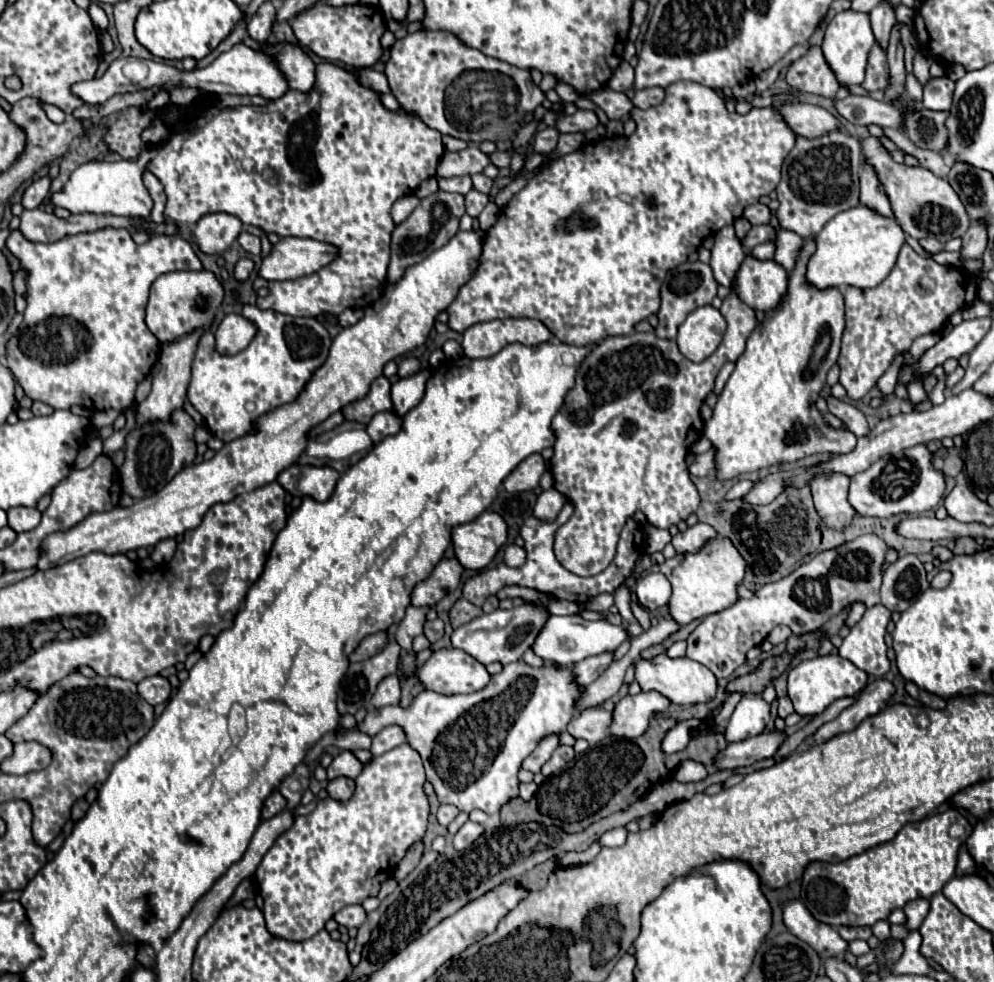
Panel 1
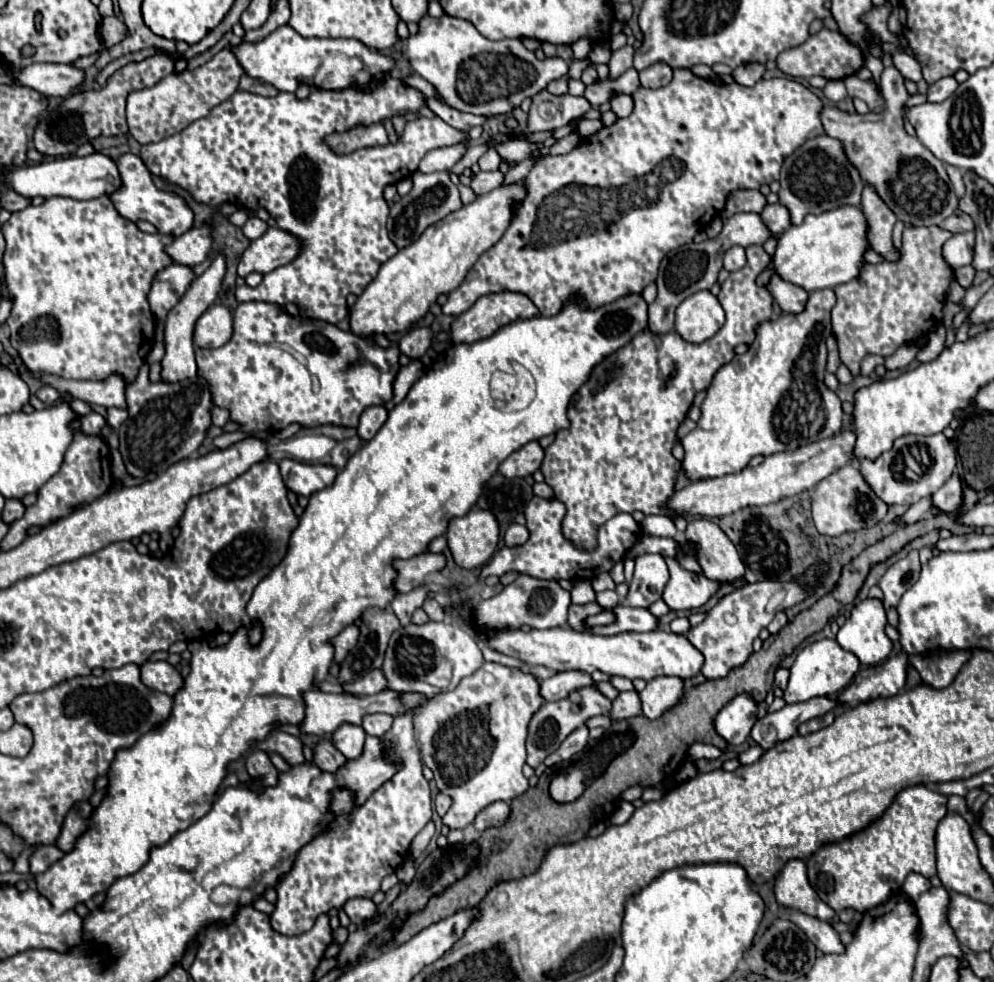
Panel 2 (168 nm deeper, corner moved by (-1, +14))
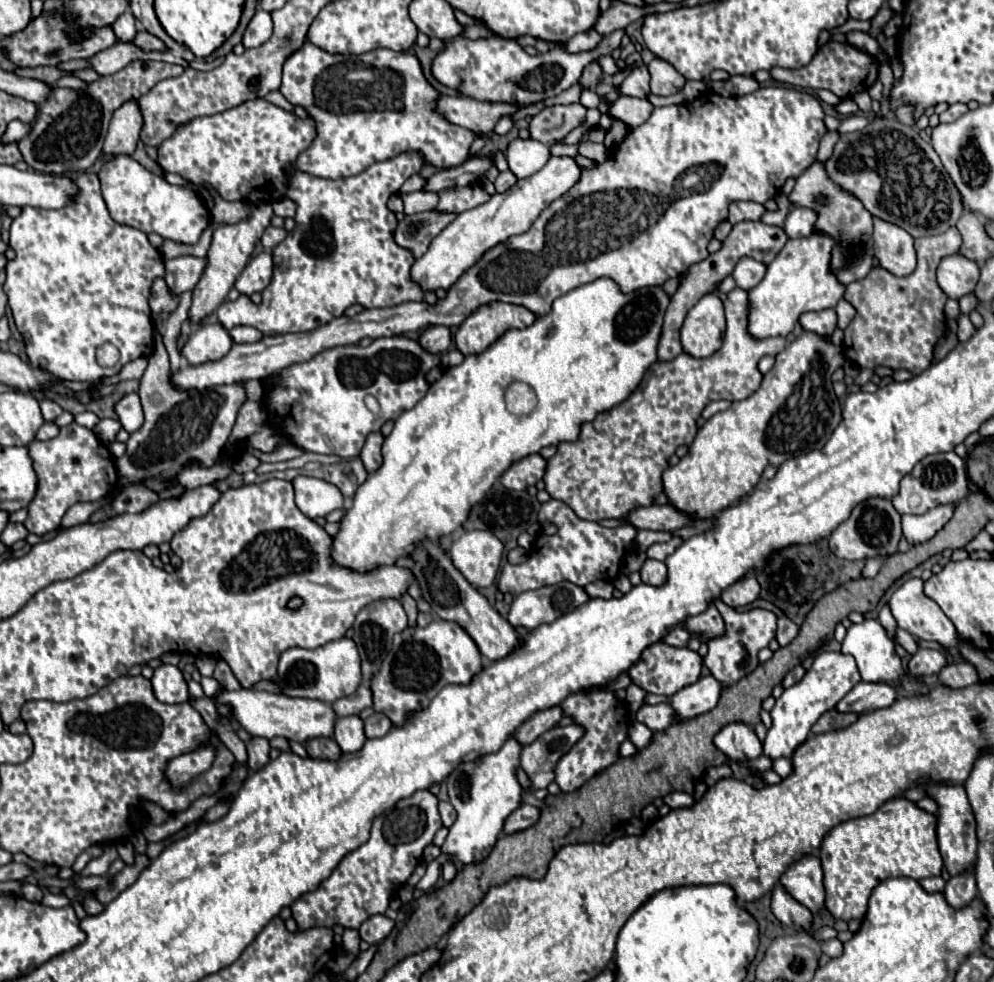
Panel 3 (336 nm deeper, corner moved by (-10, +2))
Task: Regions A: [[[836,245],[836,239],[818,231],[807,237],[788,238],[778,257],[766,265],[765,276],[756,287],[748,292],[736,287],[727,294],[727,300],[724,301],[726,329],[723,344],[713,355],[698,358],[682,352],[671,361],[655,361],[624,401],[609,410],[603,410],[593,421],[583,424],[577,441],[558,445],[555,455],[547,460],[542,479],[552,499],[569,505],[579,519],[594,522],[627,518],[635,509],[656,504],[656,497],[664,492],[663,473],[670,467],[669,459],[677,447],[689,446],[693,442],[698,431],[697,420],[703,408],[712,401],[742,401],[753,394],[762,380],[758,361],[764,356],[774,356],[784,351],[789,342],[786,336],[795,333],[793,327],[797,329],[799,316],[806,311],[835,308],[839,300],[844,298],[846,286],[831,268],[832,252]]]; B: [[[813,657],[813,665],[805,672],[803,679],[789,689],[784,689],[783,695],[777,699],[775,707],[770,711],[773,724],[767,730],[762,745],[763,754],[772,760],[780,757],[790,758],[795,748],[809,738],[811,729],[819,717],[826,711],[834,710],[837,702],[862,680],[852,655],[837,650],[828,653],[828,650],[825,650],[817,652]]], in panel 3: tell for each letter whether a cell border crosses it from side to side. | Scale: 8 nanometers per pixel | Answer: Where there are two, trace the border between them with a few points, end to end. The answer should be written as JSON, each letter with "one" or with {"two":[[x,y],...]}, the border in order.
{"A":{"two":[[748,292],[749,312],[747,329],[758,338],[776,335],[785,338]]},"B":"one"}

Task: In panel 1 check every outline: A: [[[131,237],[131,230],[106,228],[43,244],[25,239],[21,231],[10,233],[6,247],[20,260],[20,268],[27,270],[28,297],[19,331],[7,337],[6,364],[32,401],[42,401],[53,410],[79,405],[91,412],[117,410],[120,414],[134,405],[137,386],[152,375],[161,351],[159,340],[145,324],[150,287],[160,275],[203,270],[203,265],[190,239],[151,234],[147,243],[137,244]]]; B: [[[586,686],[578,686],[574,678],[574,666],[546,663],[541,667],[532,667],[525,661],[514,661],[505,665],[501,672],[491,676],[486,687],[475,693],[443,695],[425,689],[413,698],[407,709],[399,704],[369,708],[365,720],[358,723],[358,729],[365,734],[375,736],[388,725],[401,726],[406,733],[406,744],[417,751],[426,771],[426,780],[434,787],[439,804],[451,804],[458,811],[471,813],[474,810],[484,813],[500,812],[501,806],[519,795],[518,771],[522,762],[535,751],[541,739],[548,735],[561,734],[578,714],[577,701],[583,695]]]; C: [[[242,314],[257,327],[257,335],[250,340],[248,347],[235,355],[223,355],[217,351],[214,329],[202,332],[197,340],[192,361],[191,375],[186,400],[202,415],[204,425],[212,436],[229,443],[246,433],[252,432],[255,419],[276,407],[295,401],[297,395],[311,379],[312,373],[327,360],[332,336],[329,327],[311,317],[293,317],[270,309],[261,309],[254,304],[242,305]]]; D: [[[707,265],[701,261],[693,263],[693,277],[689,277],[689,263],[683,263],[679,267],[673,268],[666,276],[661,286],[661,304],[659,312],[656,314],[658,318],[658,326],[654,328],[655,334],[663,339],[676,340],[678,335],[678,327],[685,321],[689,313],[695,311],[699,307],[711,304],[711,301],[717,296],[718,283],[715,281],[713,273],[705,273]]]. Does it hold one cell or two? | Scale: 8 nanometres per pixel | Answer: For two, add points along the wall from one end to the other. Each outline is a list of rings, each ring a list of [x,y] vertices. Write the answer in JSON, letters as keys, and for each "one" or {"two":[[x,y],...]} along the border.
{"A":"one","B":"one","C":"one","D":"one"}

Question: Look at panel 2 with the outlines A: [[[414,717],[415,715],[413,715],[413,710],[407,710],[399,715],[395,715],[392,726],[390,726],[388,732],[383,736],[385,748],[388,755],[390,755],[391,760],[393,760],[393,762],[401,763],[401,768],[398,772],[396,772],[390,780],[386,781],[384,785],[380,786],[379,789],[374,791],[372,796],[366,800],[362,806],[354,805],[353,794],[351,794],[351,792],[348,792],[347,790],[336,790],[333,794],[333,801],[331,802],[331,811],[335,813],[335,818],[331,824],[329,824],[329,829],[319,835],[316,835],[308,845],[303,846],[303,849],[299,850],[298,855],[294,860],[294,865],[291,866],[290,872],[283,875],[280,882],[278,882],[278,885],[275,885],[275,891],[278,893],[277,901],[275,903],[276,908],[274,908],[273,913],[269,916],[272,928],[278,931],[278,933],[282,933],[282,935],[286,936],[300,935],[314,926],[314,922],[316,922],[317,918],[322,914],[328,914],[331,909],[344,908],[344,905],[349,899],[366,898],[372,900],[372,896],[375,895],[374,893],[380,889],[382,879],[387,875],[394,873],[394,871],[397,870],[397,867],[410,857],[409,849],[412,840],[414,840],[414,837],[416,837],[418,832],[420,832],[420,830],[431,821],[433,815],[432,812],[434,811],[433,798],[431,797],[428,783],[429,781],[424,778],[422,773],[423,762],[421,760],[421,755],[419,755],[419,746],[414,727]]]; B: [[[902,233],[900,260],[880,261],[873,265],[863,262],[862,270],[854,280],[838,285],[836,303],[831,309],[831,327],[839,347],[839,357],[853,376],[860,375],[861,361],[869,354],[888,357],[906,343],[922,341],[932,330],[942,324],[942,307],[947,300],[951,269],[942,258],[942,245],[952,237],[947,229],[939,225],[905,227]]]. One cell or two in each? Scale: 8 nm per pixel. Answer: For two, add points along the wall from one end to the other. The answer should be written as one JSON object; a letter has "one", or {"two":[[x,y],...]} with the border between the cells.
{"A":"one","B":"one"}

